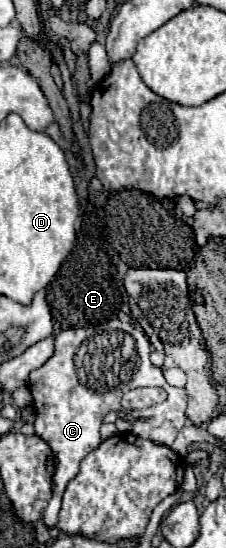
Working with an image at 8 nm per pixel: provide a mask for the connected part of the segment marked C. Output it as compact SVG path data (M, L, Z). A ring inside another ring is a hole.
M118 318L98 324L98 328L68 328L56 336L54 356L30 372L30 392L36 408L36 434L52 448L56 458L56 472L52 482L52 500L48 502L42 522L48 528L56 526L62 494L66 484L76 478L82 458L98 448L98 430L110 410L120 412L120 398L124 392L138 386L160 386L168 392L162 404L160 418L148 418L148 440L172 446L176 434L186 424L186 390L170 386L162 370L150 362L150 340L144 330L126 324ZM88 390L88 392L86 392Z

